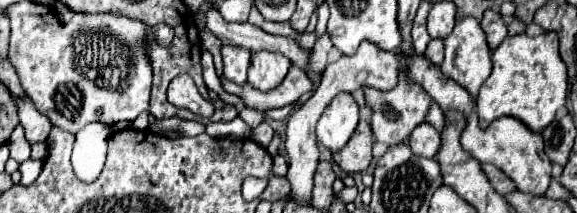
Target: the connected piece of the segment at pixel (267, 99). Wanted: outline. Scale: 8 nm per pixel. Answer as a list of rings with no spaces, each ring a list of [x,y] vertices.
[[[291,66],[287,78],[279,84],[279,88],[273,88],[271,92],[259,92],[255,88],[251,88],[249,84],[245,86],[237,86],[233,82],[221,82],[223,90],[229,94],[237,94],[243,98],[245,106],[255,108],[255,110],[267,110],[267,108],[281,108],[287,104],[297,102],[303,94],[313,90],[313,82],[309,80],[309,76],[301,70]]]

